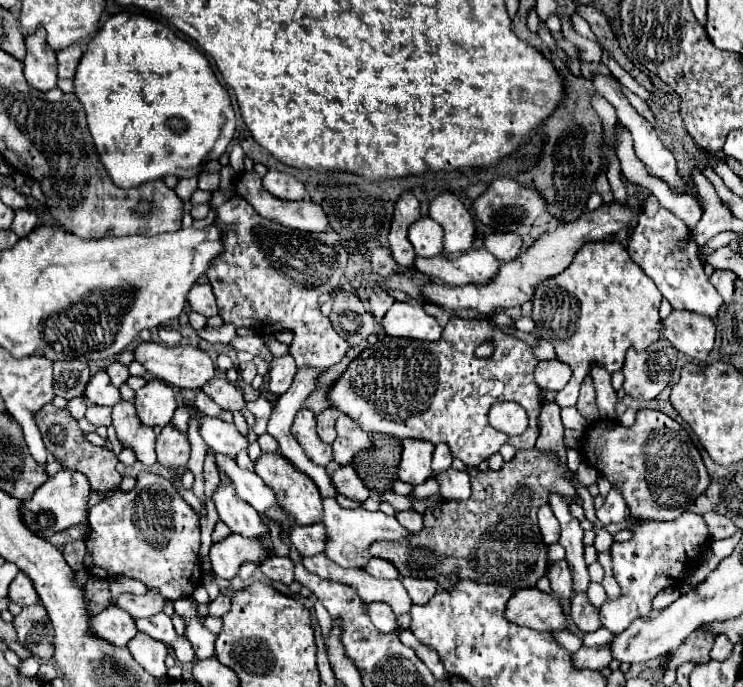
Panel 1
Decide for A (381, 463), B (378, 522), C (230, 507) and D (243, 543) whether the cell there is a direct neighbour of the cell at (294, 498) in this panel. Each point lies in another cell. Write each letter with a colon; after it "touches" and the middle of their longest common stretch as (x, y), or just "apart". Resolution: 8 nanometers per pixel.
A: apart
B: touches (322, 510)
C: apart
D: apart

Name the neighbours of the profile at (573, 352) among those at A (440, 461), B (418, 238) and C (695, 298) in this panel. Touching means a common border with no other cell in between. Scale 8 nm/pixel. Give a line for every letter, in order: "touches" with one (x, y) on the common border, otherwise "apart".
A: apart
B: apart
C: touches (644, 272)

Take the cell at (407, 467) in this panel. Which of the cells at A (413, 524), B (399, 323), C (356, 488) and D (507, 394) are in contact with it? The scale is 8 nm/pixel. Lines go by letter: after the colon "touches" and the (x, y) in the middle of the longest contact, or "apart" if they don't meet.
A: apart
B: apart
C: apart
D: touches (420, 438)

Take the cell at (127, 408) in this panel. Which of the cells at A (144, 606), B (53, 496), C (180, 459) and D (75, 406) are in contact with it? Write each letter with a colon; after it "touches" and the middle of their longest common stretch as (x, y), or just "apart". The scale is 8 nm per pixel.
A: apart
B: apart
C: touches (155, 450)
D: apart

